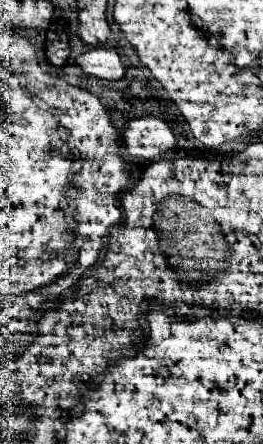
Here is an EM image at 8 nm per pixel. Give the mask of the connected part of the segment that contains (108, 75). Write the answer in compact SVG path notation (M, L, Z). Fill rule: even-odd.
M106 47L90 49L82 55L78 55L74 63L78 67L82 67L82 71L86 75L92 75L98 79L108 79L108 81L122 79L124 71L126 71L118 53L114 49L106 49Z

